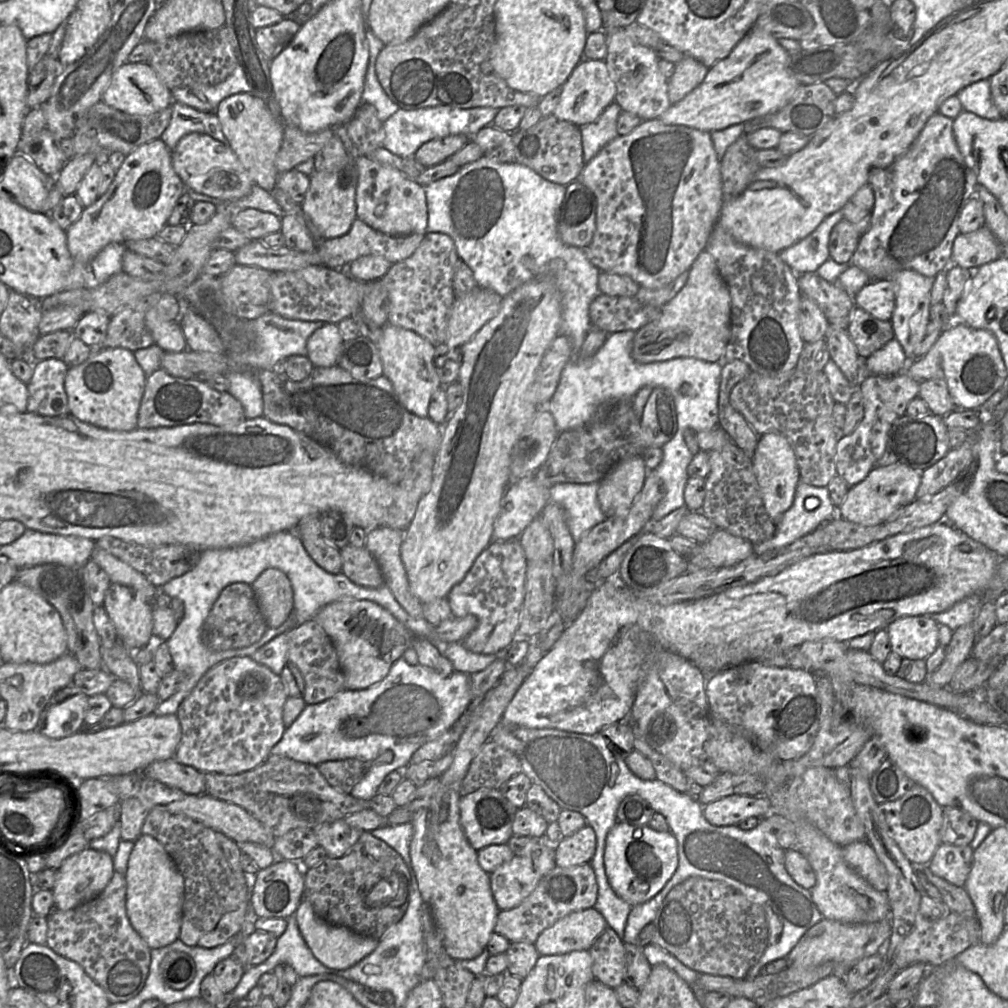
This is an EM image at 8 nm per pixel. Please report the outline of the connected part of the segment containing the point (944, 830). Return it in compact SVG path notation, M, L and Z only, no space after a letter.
M951 806L943 807L940 843L955 846L969 845L974 838L978 821L968 813Z

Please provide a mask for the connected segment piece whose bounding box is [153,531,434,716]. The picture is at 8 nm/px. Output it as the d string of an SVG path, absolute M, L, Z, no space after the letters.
M282 531L270 536L267 536L261 540L254 543L237 546L232 548L224 549L206 549L202 551L200 561L198 564L186 572L185 574L175 577L170 581L166 582L161 586L160 590L171 596L176 597L183 601L185 606L185 614L183 618L179 621L175 631L168 638L167 645L170 654L173 659L174 669L182 674L182 682L180 683L179 689L166 700L162 700L158 706L153 711L154 715L163 716L167 714L176 714L178 707L181 702L191 693L194 687L197 685L200 678L213 666L216 664L233 657L244 657L249 656L254 661L268 667L272 672L277 675L281 675L284 667L288 663L288 649L289 649L289 632L286 631L292 622L292 613L289 618L277 628L268 628L261 639L254 644L238 648L230 649L225 651L213 651L209 649L202 640L202 626L205 622L210 610L212 609L215 601L218 599L221 591L228 585L236 582L243 582L249 585L253 584L256 579L265 570L269 568L276 568L282 571L289 578L294 595L294 607L293 616L296 619L296 625L301 625L311 619L314 619L315 615L327 604L340 599L357 599L357 600L368 600L374 602L388 612L390 612L398 621L400 621L407 629L409 629L417 638L425 638L434 640L434 626L428 623L424 618L413 618L411 617L404 608L396 601L392 592L388 589L386 585L383 585L376 589L366 588L358 586L353 583L349 578L347 578L342 572L339 574L331 574L319 567L314 560L310 557L304 548L299 535L294 531Z

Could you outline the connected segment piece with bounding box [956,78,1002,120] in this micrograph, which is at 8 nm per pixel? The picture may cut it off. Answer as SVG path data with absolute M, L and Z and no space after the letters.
M990 78L982 79L961 89L956 95L963 110L989 120L1000 119L1002 115L992 100L990 83Z

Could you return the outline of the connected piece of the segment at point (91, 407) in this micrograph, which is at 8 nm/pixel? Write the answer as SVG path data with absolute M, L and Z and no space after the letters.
M120 347L101 348L91 353L82 364L68 368L65 390L69 414L98 428L132 431L137 428L146 379L133 352Z

